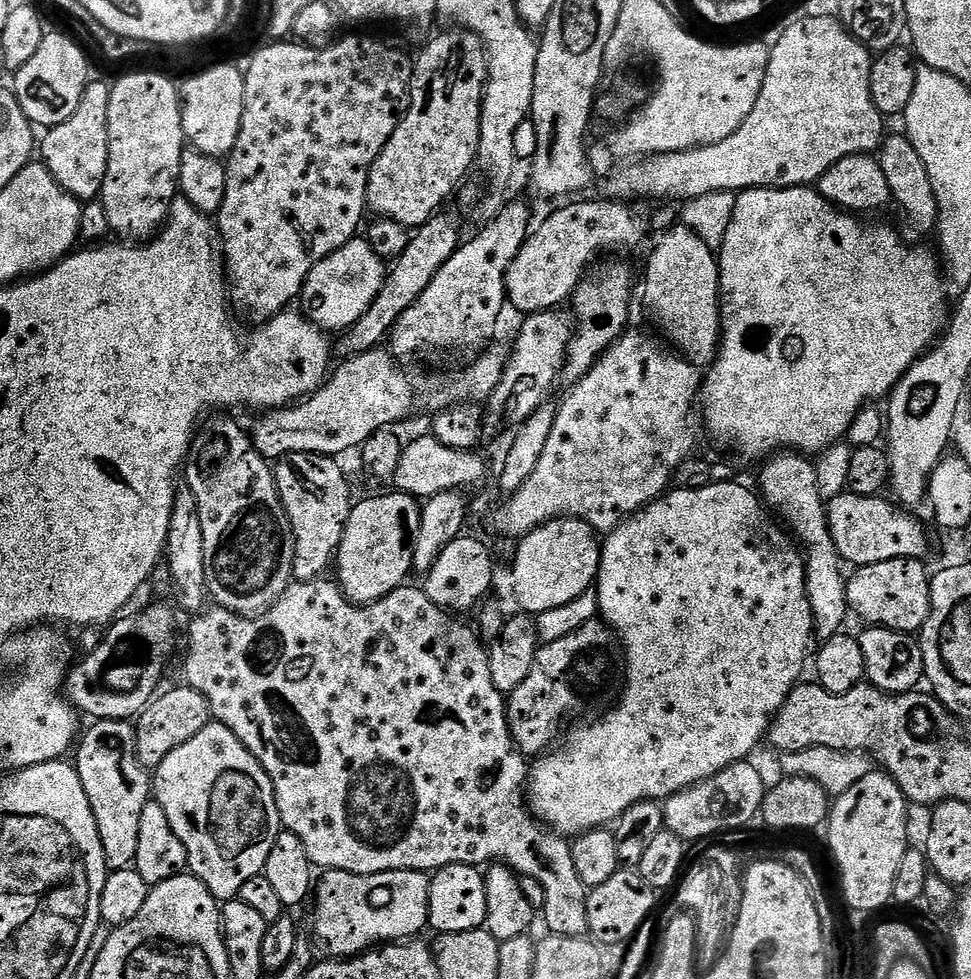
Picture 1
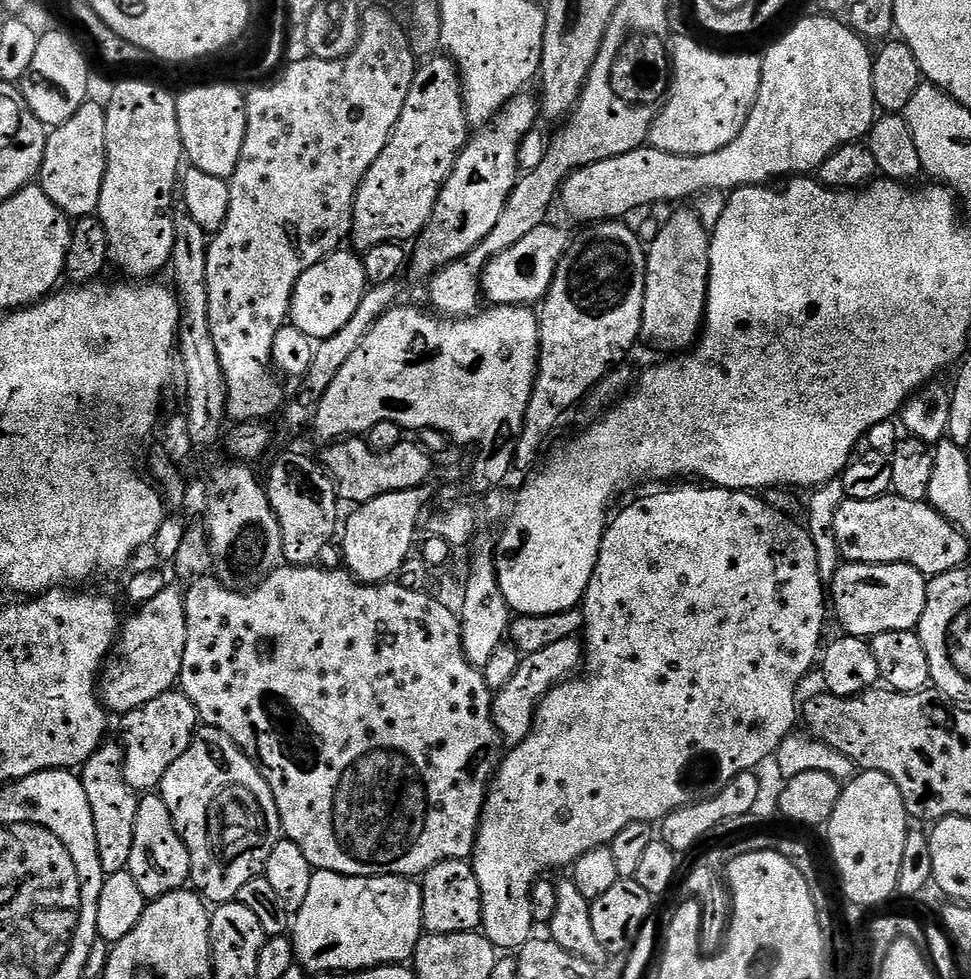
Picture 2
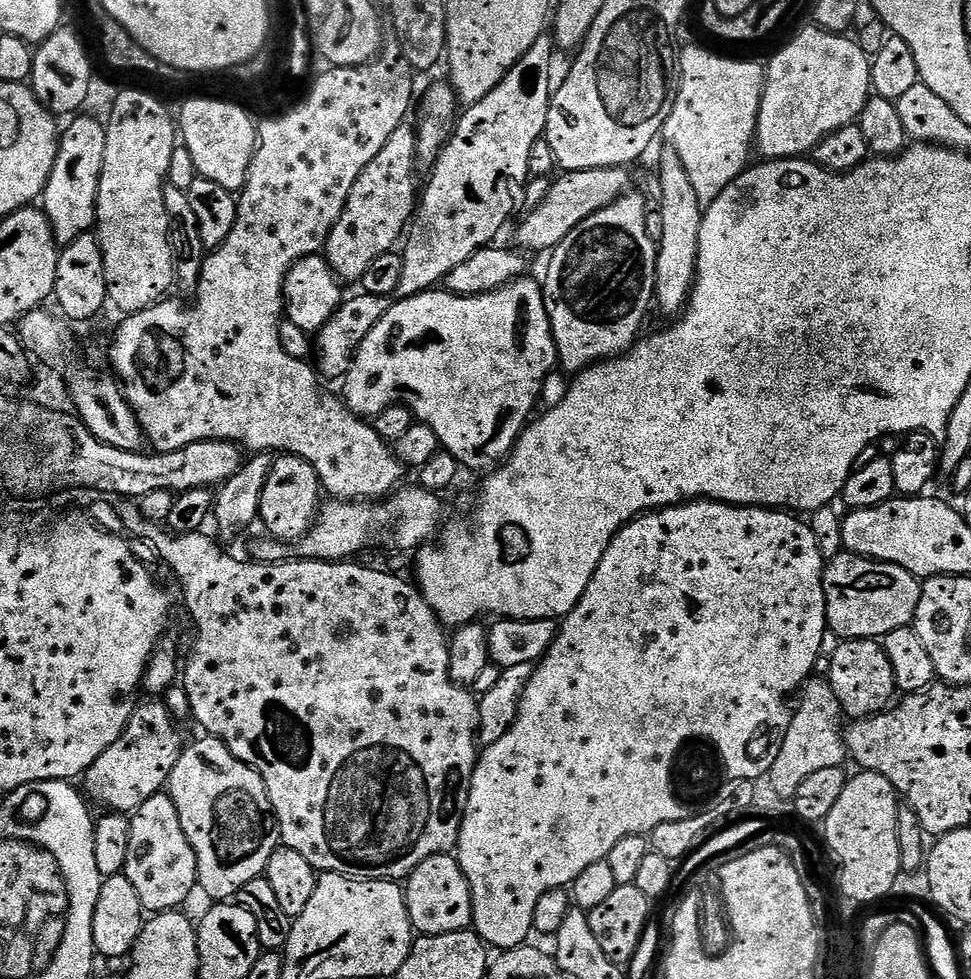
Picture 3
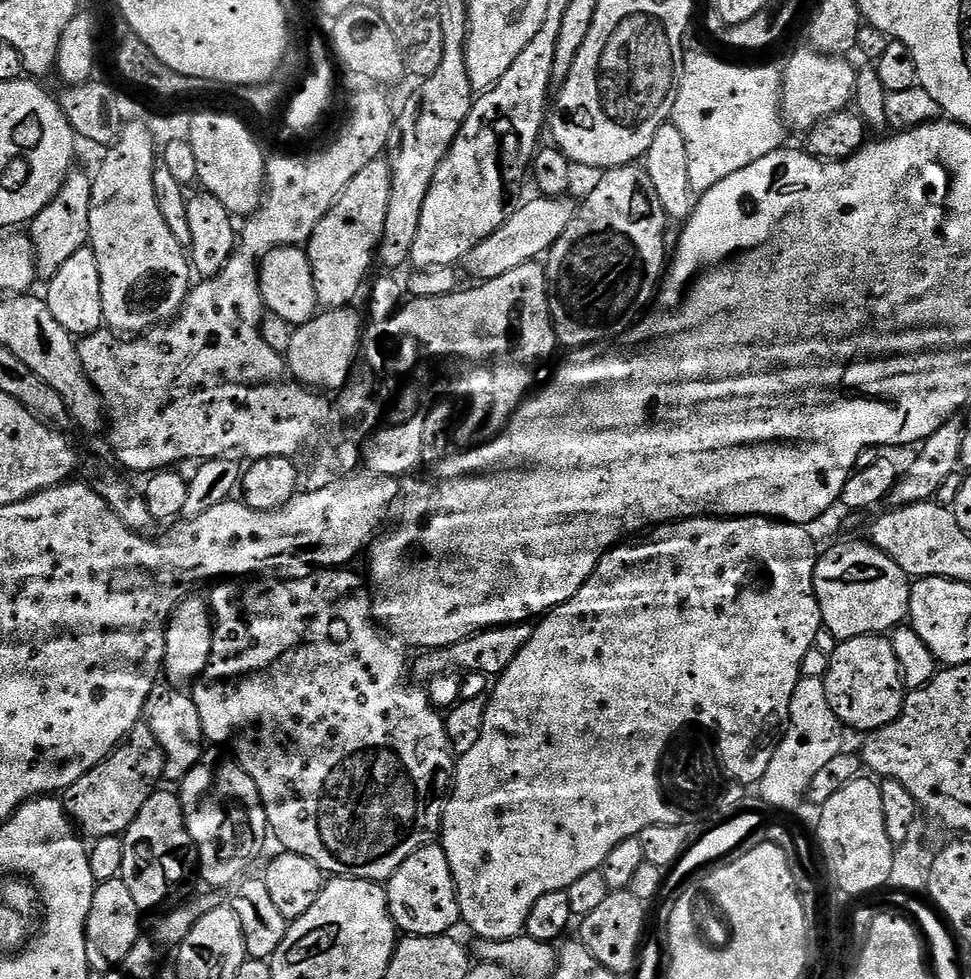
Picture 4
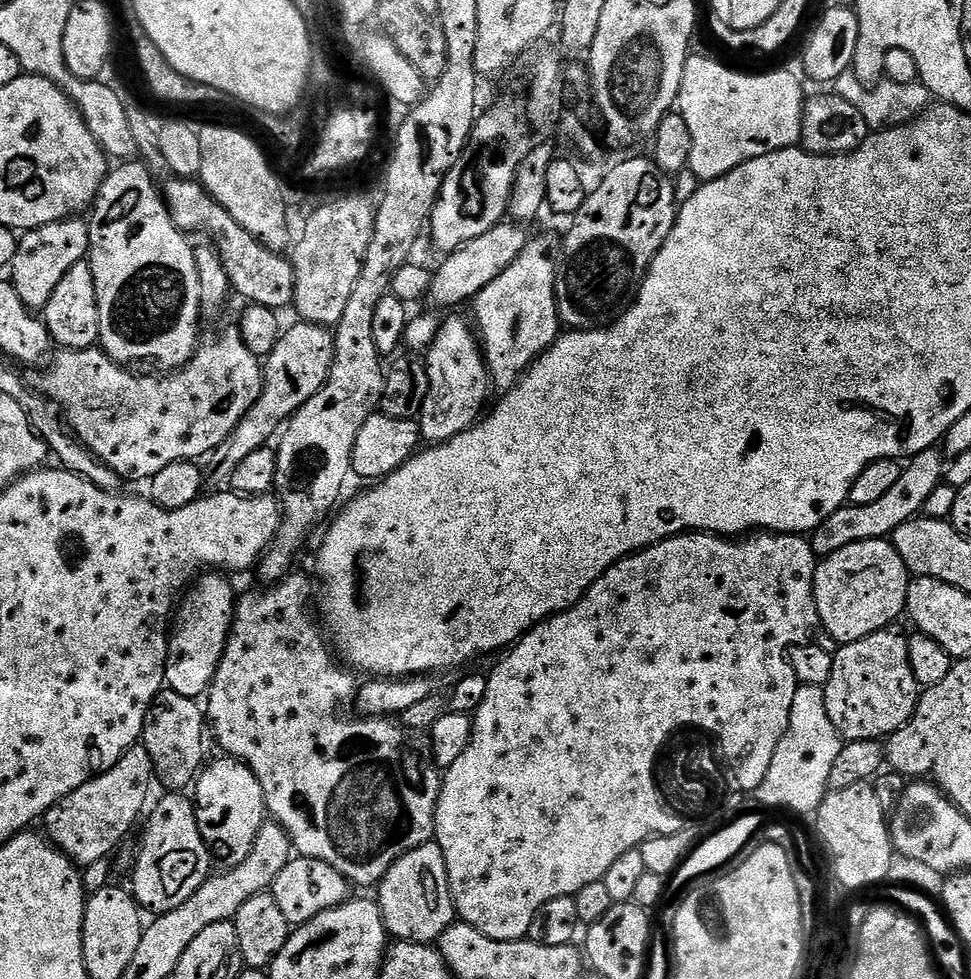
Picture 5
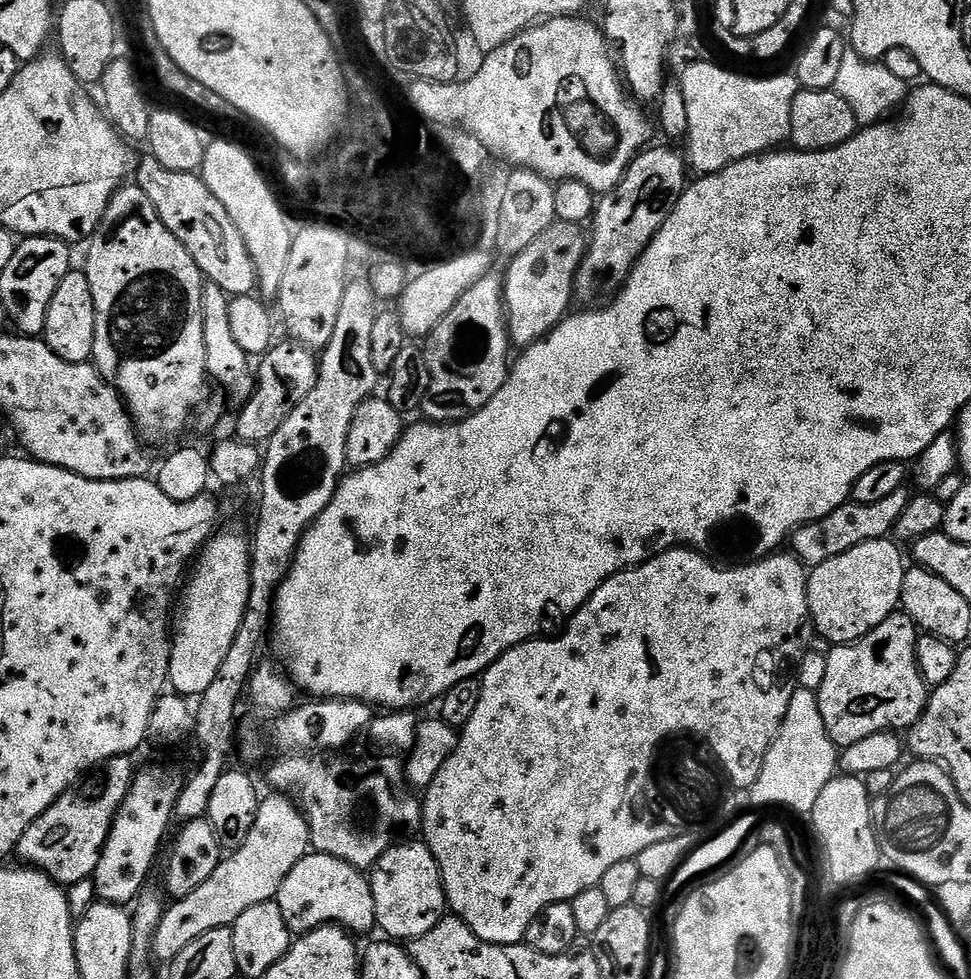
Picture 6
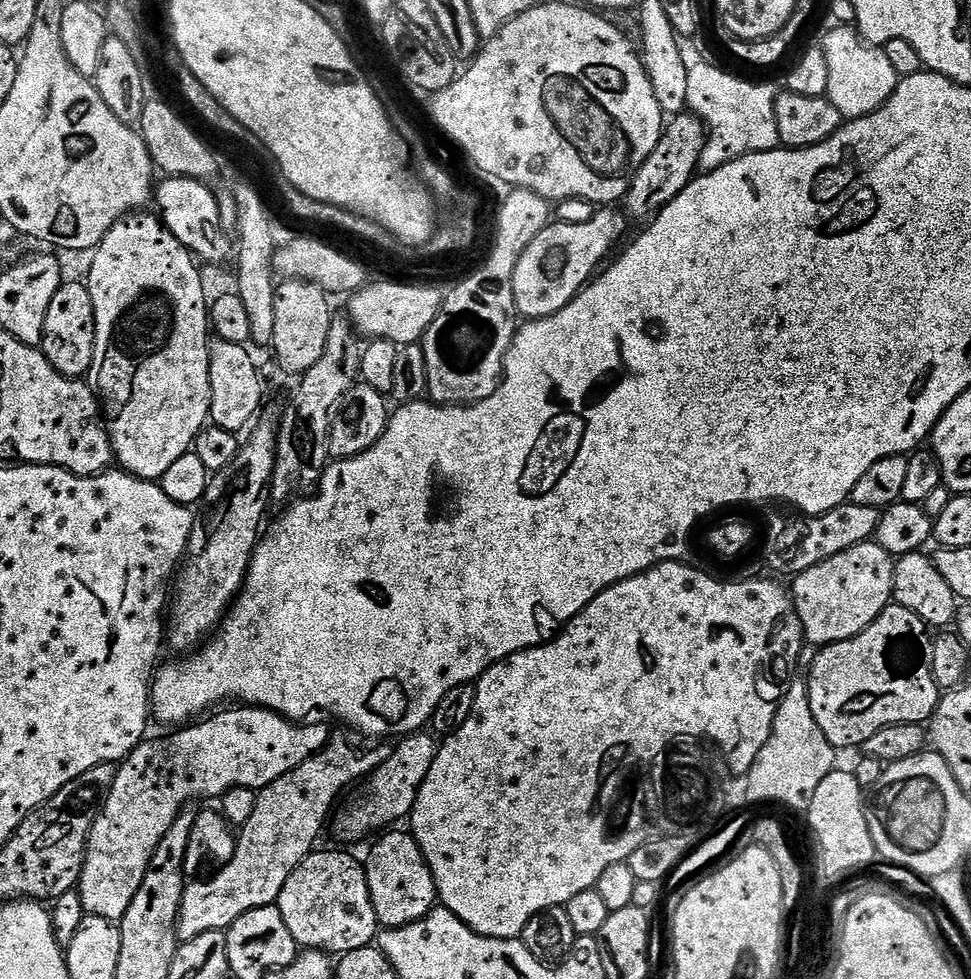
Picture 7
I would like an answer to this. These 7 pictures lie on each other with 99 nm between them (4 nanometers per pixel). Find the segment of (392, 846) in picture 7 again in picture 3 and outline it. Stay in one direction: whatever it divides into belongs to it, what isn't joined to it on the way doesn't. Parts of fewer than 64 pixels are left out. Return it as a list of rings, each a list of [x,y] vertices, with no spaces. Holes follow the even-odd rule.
[[[445,854],[426,858],[426,862],[422,862],[408,875],[403,889],[410,922],[420,936],[462,932],[471,925],[470,882],[466,882],[466,874],[462,874],[462,866],[455,855]]]

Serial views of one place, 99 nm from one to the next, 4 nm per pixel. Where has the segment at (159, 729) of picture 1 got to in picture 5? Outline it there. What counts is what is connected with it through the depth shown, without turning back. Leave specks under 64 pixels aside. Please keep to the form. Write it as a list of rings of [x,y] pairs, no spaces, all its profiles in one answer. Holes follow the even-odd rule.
[[[137,742],[133,748],[126,750],[126,754],[122,754],[114,767],[93,776],[91,780],[78,786],[78,790],[62,797],[52,809],[44,813],[42,824],[48,827],[46,835],[60,851],[69,856],[73,864],[99,865],[103,856],[110,855],[131,834],[136,819],[138,824],[145,815],[146,805],[149,803],[148,787],[153,784],[150,754],[142,743]]]

